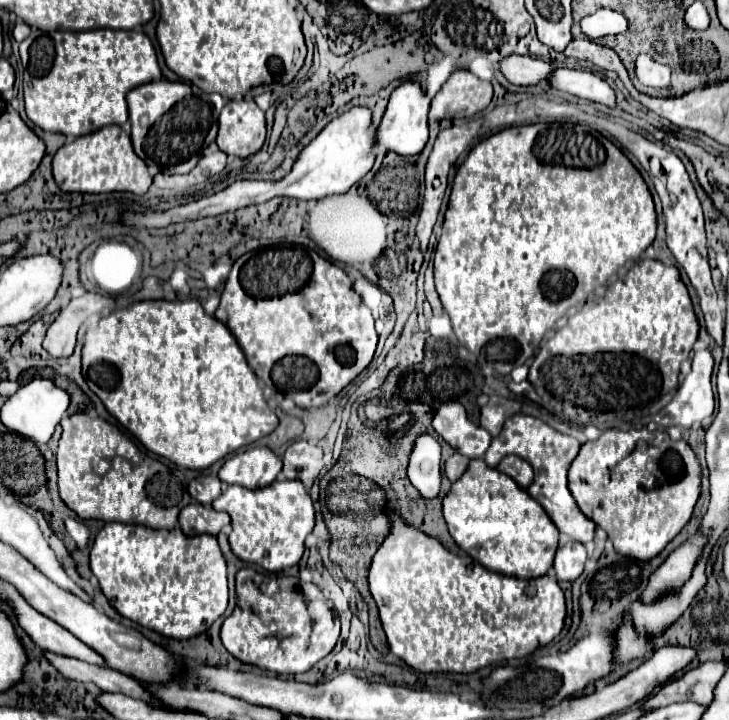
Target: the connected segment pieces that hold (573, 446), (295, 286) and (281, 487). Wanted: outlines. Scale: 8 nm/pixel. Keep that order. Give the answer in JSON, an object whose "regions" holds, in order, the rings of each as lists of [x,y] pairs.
{"regions":[[[[515,413],[505,421],[501,433],[491,439],[491,445],[483,459],[489,467],[497,467],[499,461],[507,455],[519,455],[521,459],[529,461],[531,467],[535,469],[535,481],[527,489],[529,495],[547,511],[547,515],[559,529],[561,538],[589,543],[593,539],[595,523],[577,509],[577,503],[567,489],[567,469],[573,463],[573,459],[577,457],[579,447],[581,447],[581,443],[577,439],[555,431],[541,419],[525,415],[525,413]]],[[[279,247],[279,297],[251,297],[251,293],[247,293],[247,289],[239,285],[239,265],[243,265],[243,257],[239,257],[233,263],[225,291],[221,295],[221,305],[215,313],[215,317],[237,339],[255,375],[263,381],[263,369],[269,369],[267,373],[271,377],[271,383],[283,395],[291,397],[301,409],[329,403],[371,363],[377,347],[373,315],[355,293],[347,273],[323,257],[317,259],[297,247]]],[[[273,481],[257,491],[229,485],[213,501],[213,509],[231,515],[233,531],[229,535],[229,543],[233,553],[243,561],[259,563],[267,571],[297,565],[303,555],[303,541],[315,527],[311,497],[299,481]]]]}

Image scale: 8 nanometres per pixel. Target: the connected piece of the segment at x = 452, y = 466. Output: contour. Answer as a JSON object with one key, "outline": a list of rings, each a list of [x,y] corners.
{"outline":[[[453,453],[447,461],[445,461],[445,475],[451,479],[451,481],[455,481],[455,479],[459,479],[465,471],[467,471],[467,465],[469,465],[469,457],[465,457],[465,455],[459,455],[459,453]]]}

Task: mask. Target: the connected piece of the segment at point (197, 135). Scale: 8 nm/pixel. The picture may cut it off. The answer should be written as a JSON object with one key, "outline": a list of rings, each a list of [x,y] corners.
{"outline":[[[159,79],[155,83],[139,85],[127,93],[127,103],[135,153],[141,159],[155,161],[159,169],[179,165],[197,155],[203,149],[207,135],[215,123],[211,101],[185,81]]]}

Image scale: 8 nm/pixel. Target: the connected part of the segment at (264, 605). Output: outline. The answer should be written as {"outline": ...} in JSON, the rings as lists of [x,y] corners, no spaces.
{"outline":[[[243,568],[237,573],[237,605],[221,625],[221,641],[225,649],[243,663],[255,665],[259,669],[289,675],[289,673],[305,673],[317,661],[331,653],[339,639],[339,621],[333,609],[333,603],[325,599],[325,595],[313,585],[313,591],[307,593],[299,579],[290,576],[273,576],[260,573],[250,568]]]}

